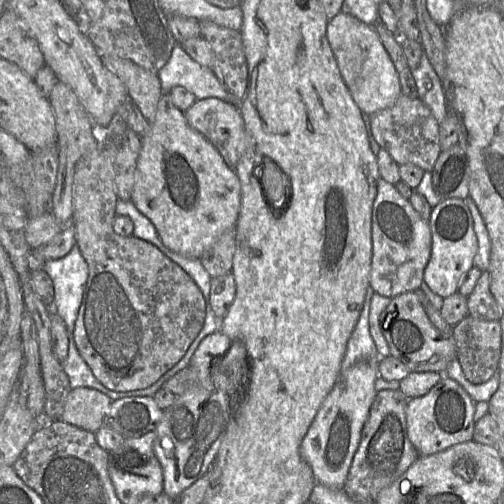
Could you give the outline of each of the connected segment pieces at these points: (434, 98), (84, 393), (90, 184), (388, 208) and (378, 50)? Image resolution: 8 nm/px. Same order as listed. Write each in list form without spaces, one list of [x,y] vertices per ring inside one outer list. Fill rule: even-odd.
[[[424,52],[418,67],[411,72],[417,97],[430,108],[439,124],[442,123],[448,112],[446,94],[441,79]]]
[[[88,387],[75,388],[67,396],[61,421],[96,433],[104,425],[104,419],[112,400],[104,393]]]
[[[100,149],[81,157],[74,172],[71,222],[89,272],[74,326],[74,341],[102,385],[126,392],[151,386],[183,358],[204,325],[206,302],[193,279],[156,246],[133,235],[123,237],[115,233],[113,223],[118,199],[113,169]]]
[[[381,178],[377,182],[377,194],[372,206],[371,240],[369,286],[374,292],[393,298],[419,290],[431,253],[429,222],[421,218],[409,200],[404,199],[396,190],[395,185]]]
[[[341,10],[329,19],[326,34],[341,76],[361,111],[371,115],[394,105],[401,95],[399,75],[376,29]]]

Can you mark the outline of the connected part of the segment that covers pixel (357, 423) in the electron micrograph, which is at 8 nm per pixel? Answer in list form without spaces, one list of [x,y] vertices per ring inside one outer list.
[[[364,359],[342,370],[303,438],[299,454],[310,466],[317,483],[335,489],[344,486],[377,394],[375,381],[379,376],[378,364],[378,360]]]

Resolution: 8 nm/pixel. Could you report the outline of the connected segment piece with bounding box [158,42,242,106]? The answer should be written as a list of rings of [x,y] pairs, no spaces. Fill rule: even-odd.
[[[177,42],[169,60],[159,70],[158,78],[163,93],[169,93],[176,86],[183,86],[194,94],[196,100],[218,98],[237,106],[240,106],[242,100],[224,88],[211,67],[197,63]]]

